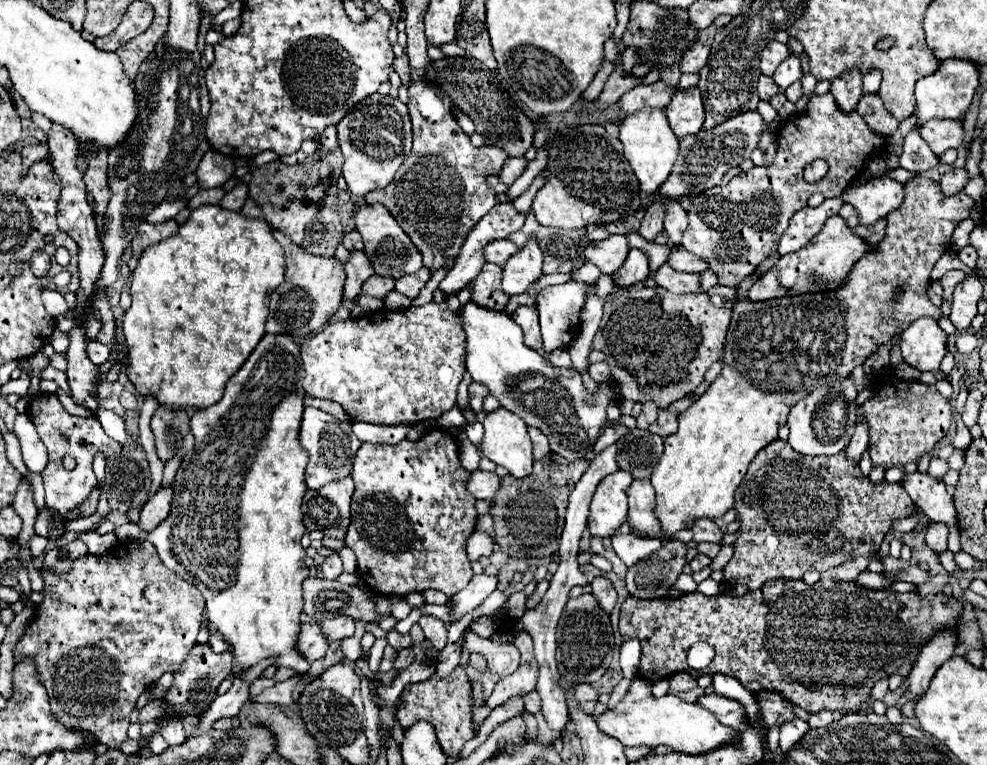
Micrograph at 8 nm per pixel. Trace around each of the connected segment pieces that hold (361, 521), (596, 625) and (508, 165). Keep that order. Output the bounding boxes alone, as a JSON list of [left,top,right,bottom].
[[344,427,476,597],[558,593,614,683],[500,157,528,185]]

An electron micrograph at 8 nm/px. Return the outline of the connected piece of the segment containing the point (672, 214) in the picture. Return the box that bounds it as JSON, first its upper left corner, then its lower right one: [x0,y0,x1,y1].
[664,201,688,247]

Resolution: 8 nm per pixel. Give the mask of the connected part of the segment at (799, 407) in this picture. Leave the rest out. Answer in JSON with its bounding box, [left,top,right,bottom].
[788,379,858,455]

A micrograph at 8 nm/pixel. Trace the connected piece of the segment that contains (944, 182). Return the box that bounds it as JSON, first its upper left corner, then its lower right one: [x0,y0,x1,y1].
[940,169,970,195]

